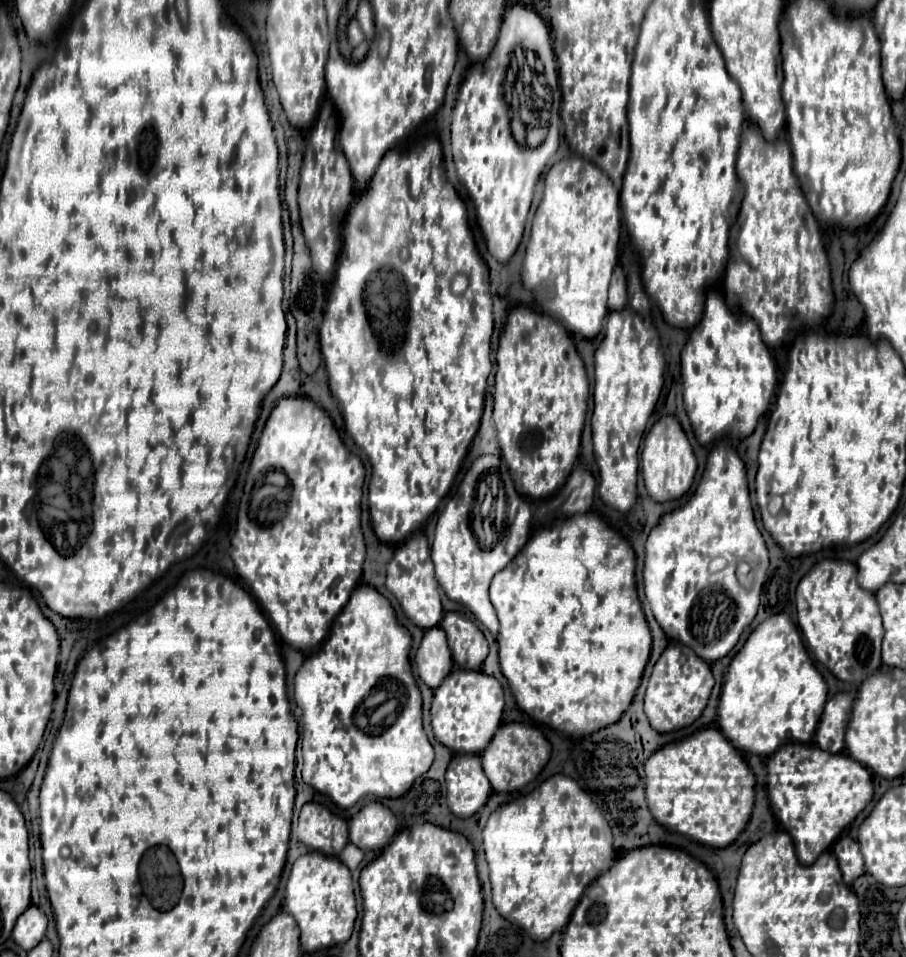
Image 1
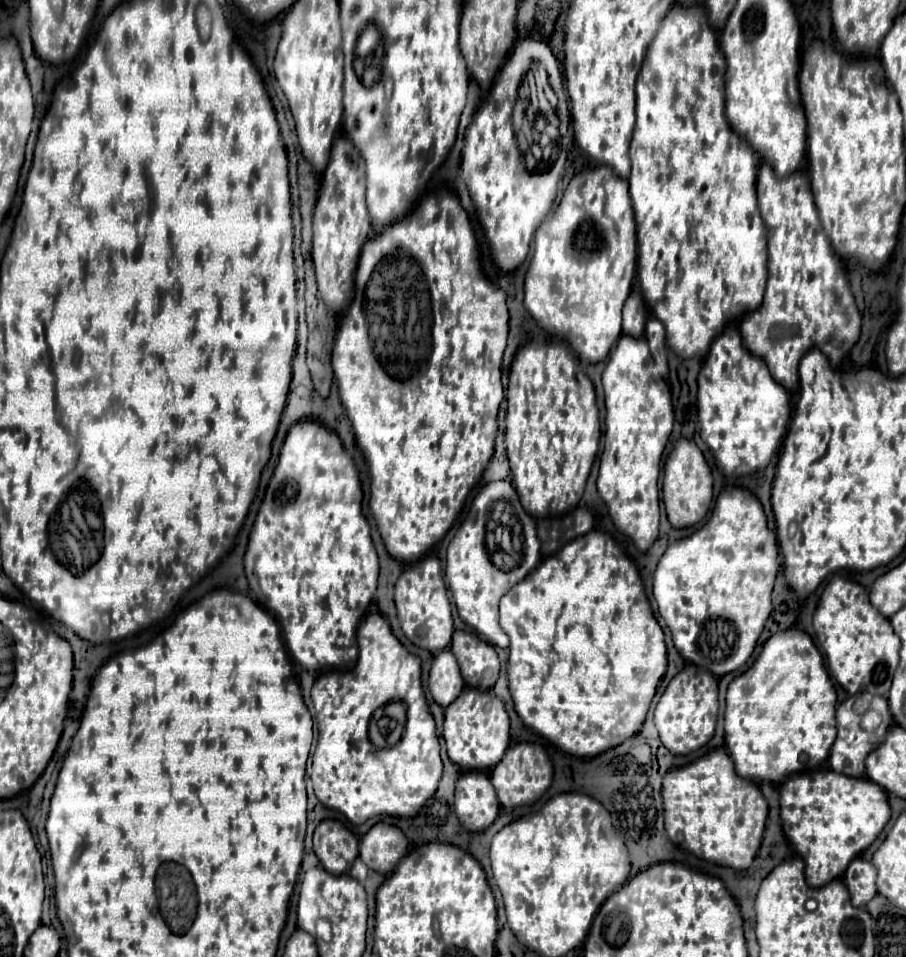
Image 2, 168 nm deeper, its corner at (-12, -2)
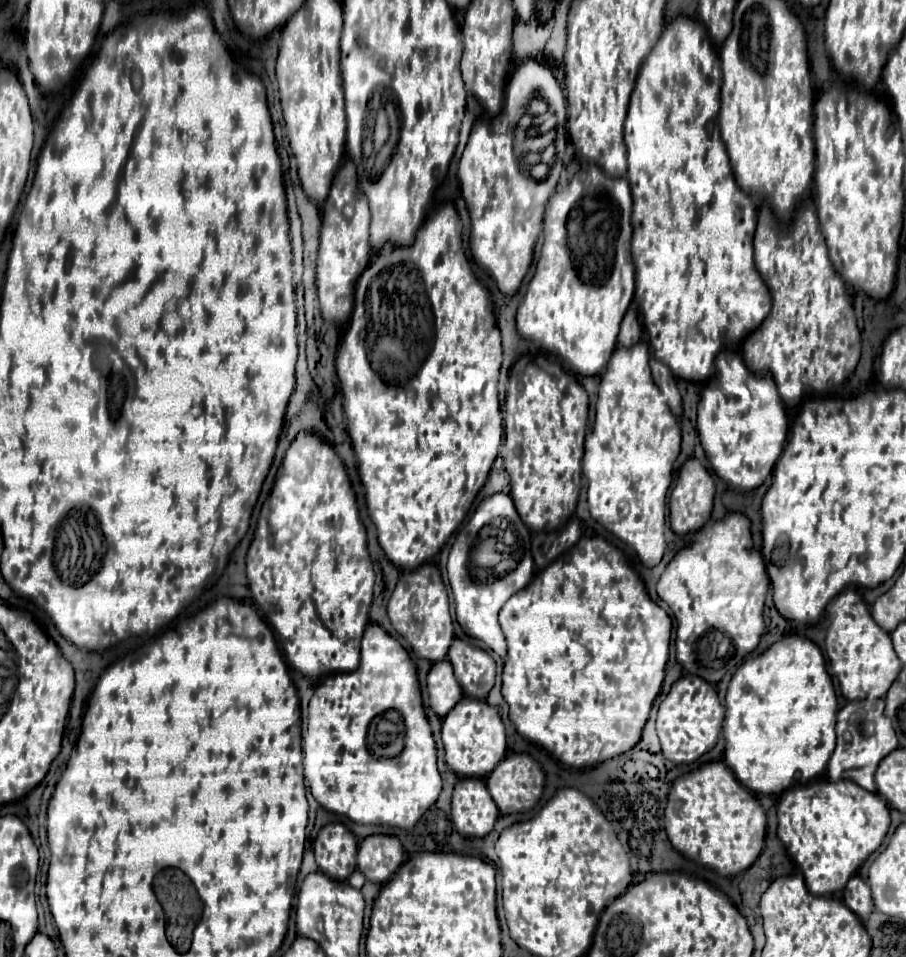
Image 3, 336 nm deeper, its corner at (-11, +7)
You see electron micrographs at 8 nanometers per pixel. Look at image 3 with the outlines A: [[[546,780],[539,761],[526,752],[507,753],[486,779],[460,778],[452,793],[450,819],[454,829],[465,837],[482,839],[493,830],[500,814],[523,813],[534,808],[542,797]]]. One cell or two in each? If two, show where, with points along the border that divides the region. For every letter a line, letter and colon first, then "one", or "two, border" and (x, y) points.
A: two, border (484, 779), (487, 791), (500, 813)

